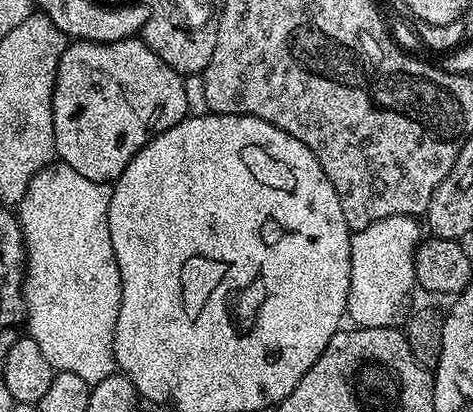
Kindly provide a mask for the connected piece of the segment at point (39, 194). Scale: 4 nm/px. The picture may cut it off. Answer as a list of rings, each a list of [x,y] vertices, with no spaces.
[[[58,160],[31,178],[16,213],[22,224],[26,260],[22,295],[26,301],[29,337],[40,344],[44,360],[58,372],[72,372],[88,384],[95,384],[115,373],[114,329],[122,303],[122,277],[112,248],[106,214],[110,194],[105,185],[88,180],[68,163]]]

